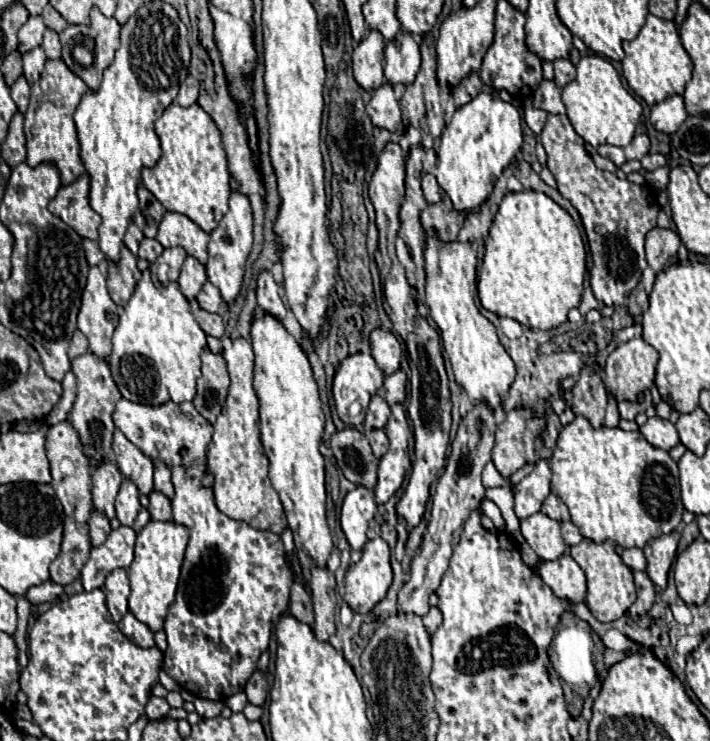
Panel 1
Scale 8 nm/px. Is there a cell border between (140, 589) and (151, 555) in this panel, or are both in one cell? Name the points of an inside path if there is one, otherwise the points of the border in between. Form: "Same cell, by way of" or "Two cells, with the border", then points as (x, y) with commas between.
Same cell, by way of (138, 582)

